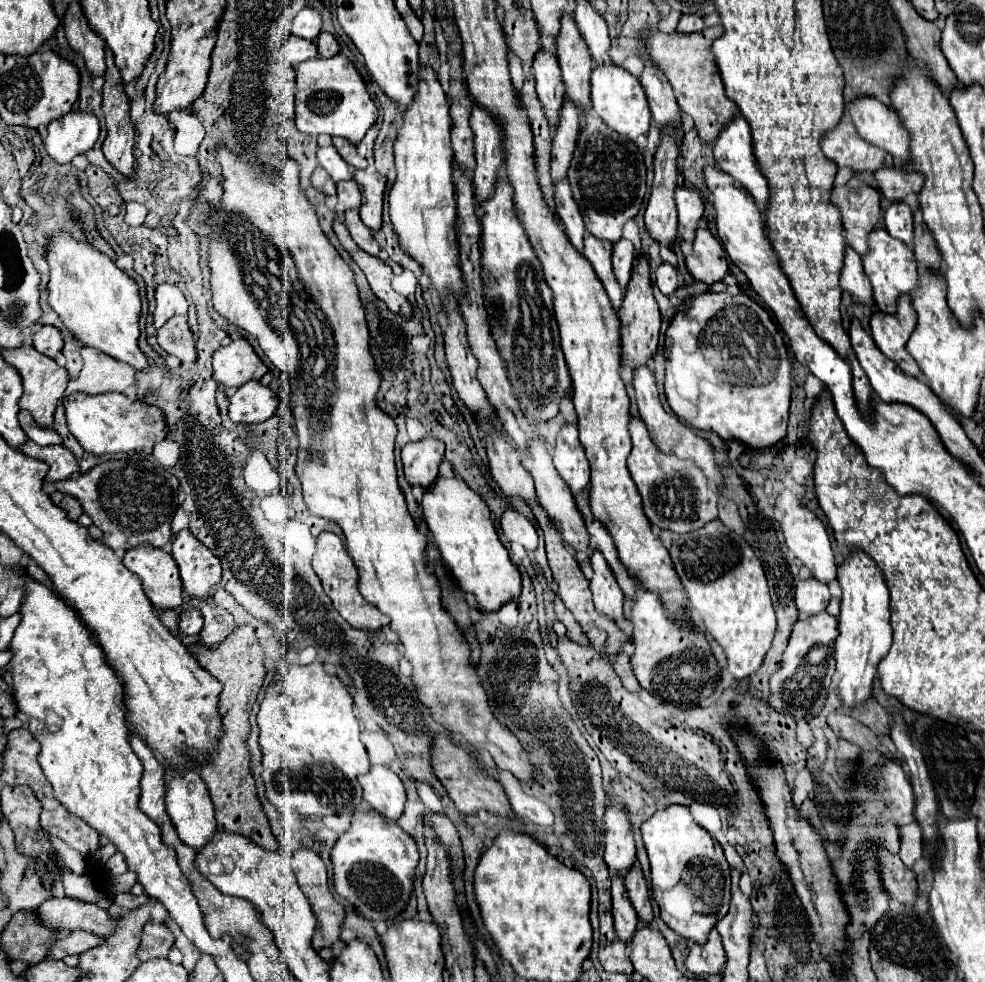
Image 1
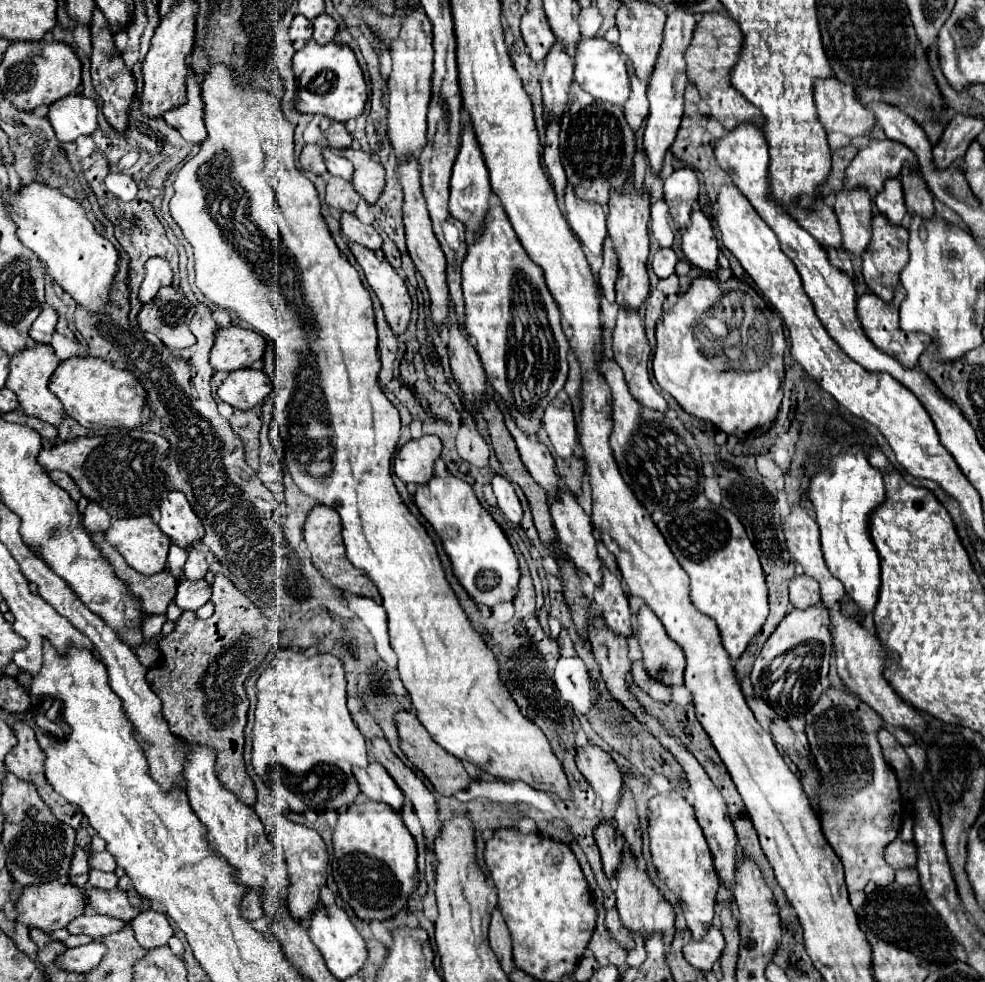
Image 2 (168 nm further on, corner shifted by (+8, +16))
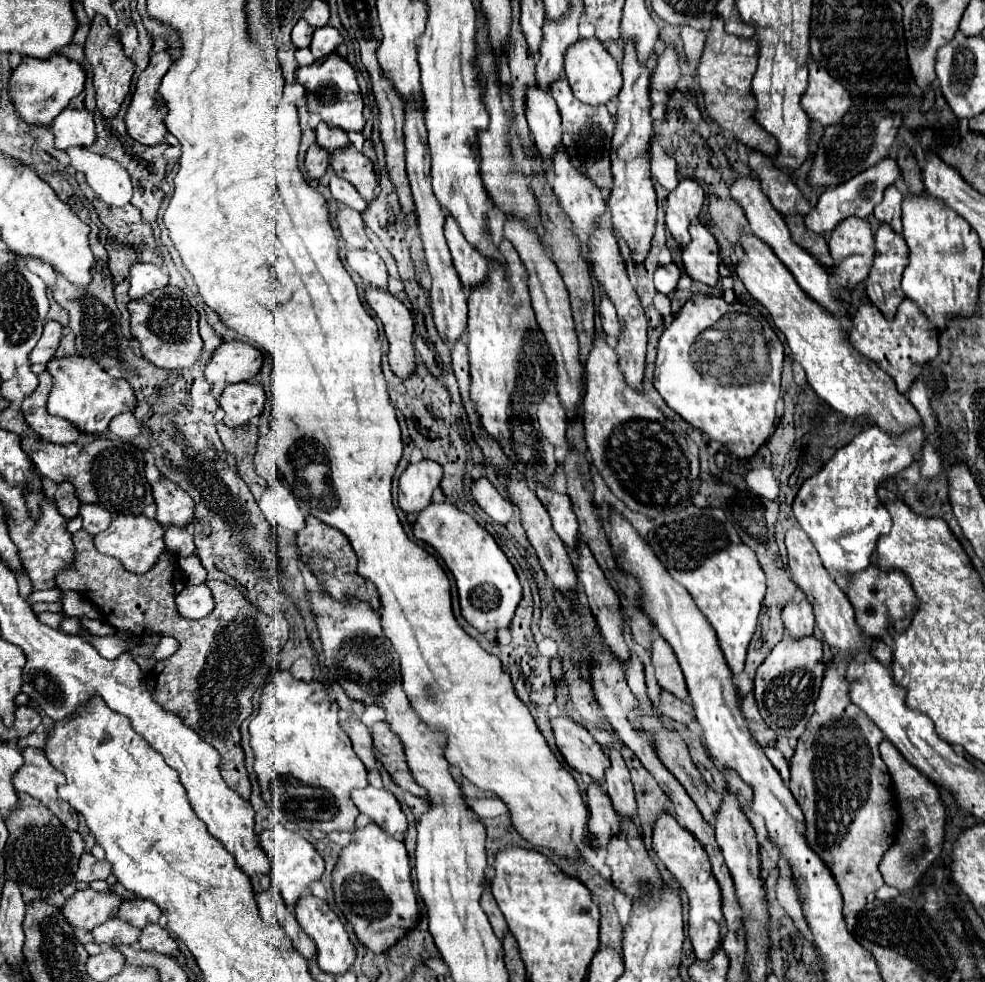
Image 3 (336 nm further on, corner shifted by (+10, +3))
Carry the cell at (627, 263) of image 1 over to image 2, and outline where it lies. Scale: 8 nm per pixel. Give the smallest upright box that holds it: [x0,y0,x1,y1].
[599,246,619,304]

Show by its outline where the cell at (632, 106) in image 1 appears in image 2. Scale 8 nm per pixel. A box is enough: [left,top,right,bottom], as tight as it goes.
[575,38,631,106]

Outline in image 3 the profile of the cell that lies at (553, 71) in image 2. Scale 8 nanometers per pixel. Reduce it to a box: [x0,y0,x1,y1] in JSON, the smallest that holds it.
[537,3,581,89]

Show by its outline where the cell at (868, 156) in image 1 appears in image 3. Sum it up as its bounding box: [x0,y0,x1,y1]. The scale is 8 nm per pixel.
[801,61,851,127]

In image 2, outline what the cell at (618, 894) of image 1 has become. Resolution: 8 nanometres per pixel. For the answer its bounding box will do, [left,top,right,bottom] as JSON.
[595,824,623,880]

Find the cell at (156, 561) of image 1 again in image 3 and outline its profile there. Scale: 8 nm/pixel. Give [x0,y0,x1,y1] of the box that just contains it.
[95,515,165,573]

